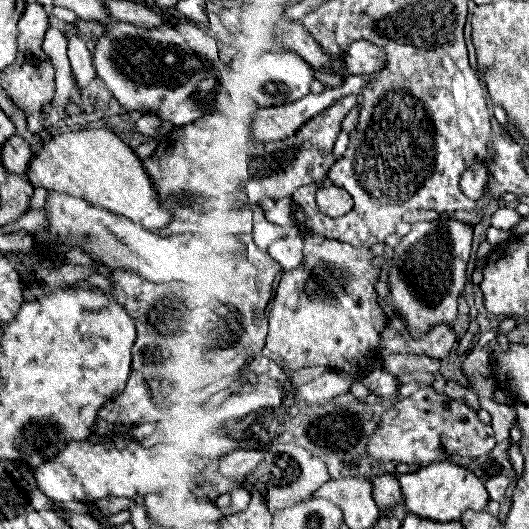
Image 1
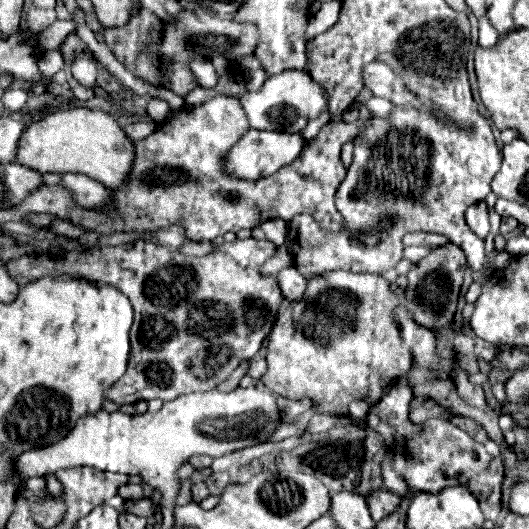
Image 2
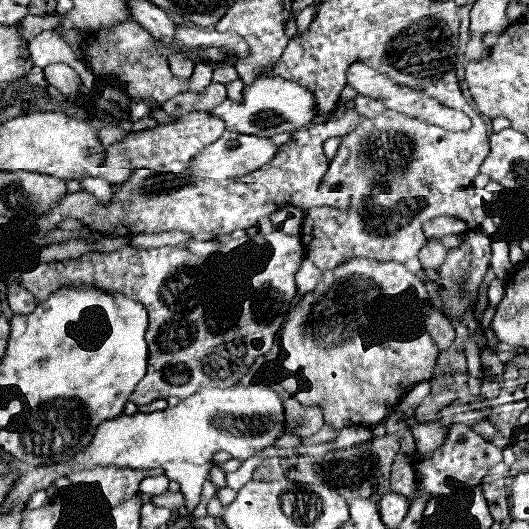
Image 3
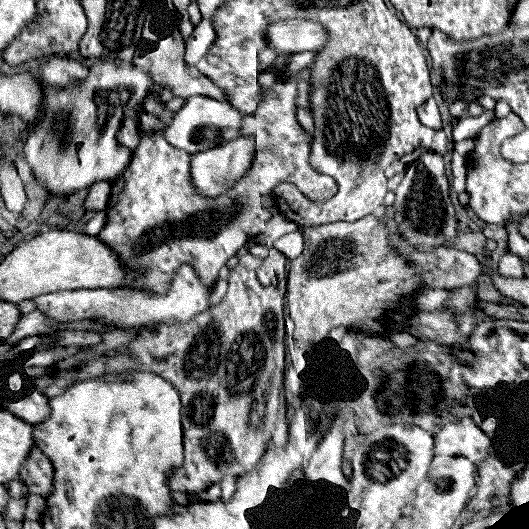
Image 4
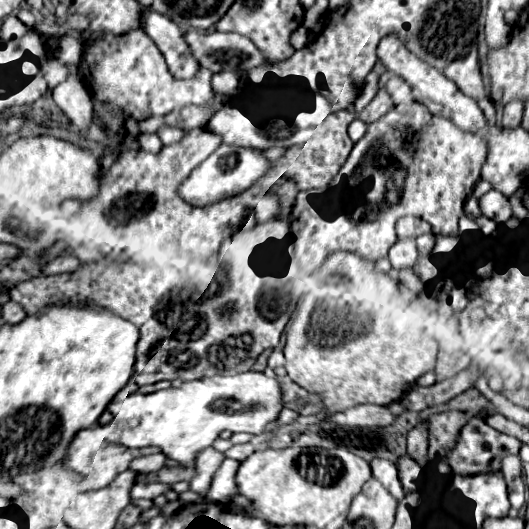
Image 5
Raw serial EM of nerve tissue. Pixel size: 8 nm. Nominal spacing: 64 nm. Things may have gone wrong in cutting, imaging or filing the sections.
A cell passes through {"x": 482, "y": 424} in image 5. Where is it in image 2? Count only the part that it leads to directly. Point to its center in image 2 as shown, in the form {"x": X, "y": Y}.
{"x": 440, "y": 457}

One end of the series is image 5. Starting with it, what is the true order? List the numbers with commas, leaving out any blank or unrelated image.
5, 3, 2, 4, 1

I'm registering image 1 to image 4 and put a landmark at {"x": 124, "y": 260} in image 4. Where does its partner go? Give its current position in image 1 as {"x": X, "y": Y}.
{"x": 145, "y": 200}

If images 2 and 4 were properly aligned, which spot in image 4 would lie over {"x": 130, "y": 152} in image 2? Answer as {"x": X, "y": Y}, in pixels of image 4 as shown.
{"x": 96, "y": 251}

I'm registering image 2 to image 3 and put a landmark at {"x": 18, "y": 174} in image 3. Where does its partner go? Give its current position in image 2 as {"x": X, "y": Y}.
{"x": 4, "y": 171}

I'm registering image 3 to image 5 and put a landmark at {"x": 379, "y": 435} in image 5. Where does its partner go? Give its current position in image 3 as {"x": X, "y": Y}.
{"x": 363, "y": 465}

